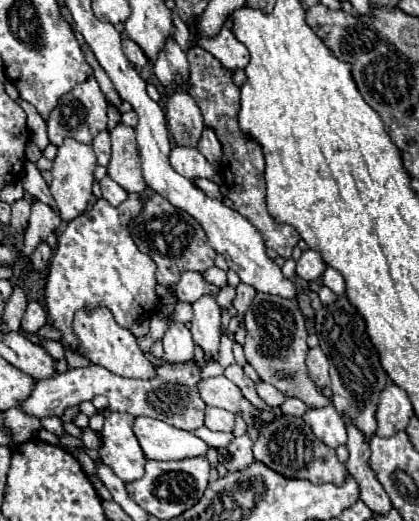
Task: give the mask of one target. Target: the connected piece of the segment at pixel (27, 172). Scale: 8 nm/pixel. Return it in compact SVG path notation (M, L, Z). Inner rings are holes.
M26 163L24 165L24 173L22 173L22 187L34 197L34 199L40 199L40 201L46 201L48 205L52 205L54 209L56 209L56 205L54 205L54 199L52 199L52 195L48 193L48 185L46 185L46 181L44 181L44 177L40 175L40 171L38 171L38 167L36 167L36 163Z

